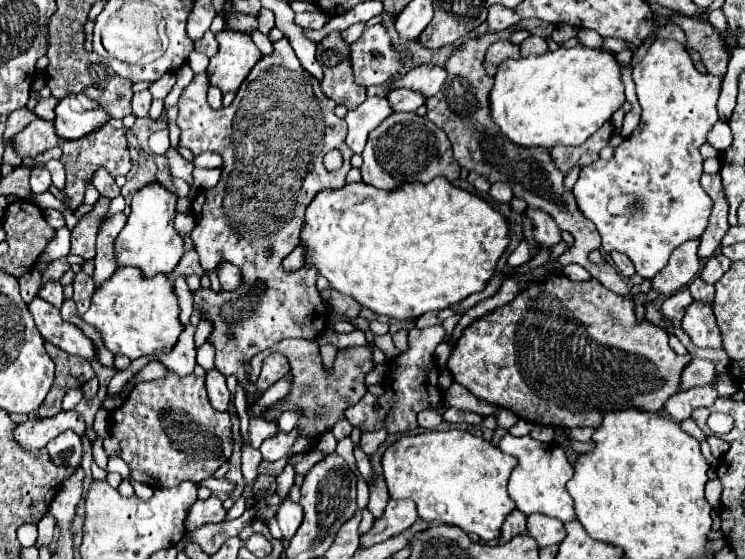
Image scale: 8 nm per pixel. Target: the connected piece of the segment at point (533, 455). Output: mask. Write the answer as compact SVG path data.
M506 433L500 439L498 447L504 453L518 459L518 465L508 483L508 493L514 499L518 511L522 511L524 515L542 513L542 515L556 517L562 521L576 519L576 513L572 507L572 497L566 491L566 483L572 477L572 465L568 461L564 449L558 443L542 443L542 441L532 439L530 435L514 437L514 435Z

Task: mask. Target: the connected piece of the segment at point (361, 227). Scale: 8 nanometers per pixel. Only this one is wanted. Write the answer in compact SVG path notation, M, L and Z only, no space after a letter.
M434 177L428 183L404 183L402 187L392 189L392 191L376 189L372 185L366 185L366 183L358 181L358 183L346 185L346 187L338 189L338 191L322 191L322 193L318 193L314 197L314 201L306 209L306 223L304 223L304 229L302 229L302 245L308 249L306 265L316 267L330 281L330 285L336 291L354 297L362 307L372 309L376 315L388 315L392 319L416 319L416 317L424 315L426 311L446 309L450 305L460 303L468 295L482 291L488 285L490 277L494 275L498 259L502 257L502 253L510 245L510 227L508 227L506 217L500 211L492 209L478 195L472 195L472 193L468 193L464 189L454 187L446 177Z

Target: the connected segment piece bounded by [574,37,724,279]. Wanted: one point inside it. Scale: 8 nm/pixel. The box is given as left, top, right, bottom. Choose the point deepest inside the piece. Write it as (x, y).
(646, 201)

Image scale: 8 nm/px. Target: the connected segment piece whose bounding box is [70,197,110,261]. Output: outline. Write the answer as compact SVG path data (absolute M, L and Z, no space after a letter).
M100 197L100 201L94 205L94 211L84 215L80 223L72 231L72 251L74 255L80 255L82 259L94 259L94 245L96 245L96 233L102 223L102 215L106 213L110 201Z

